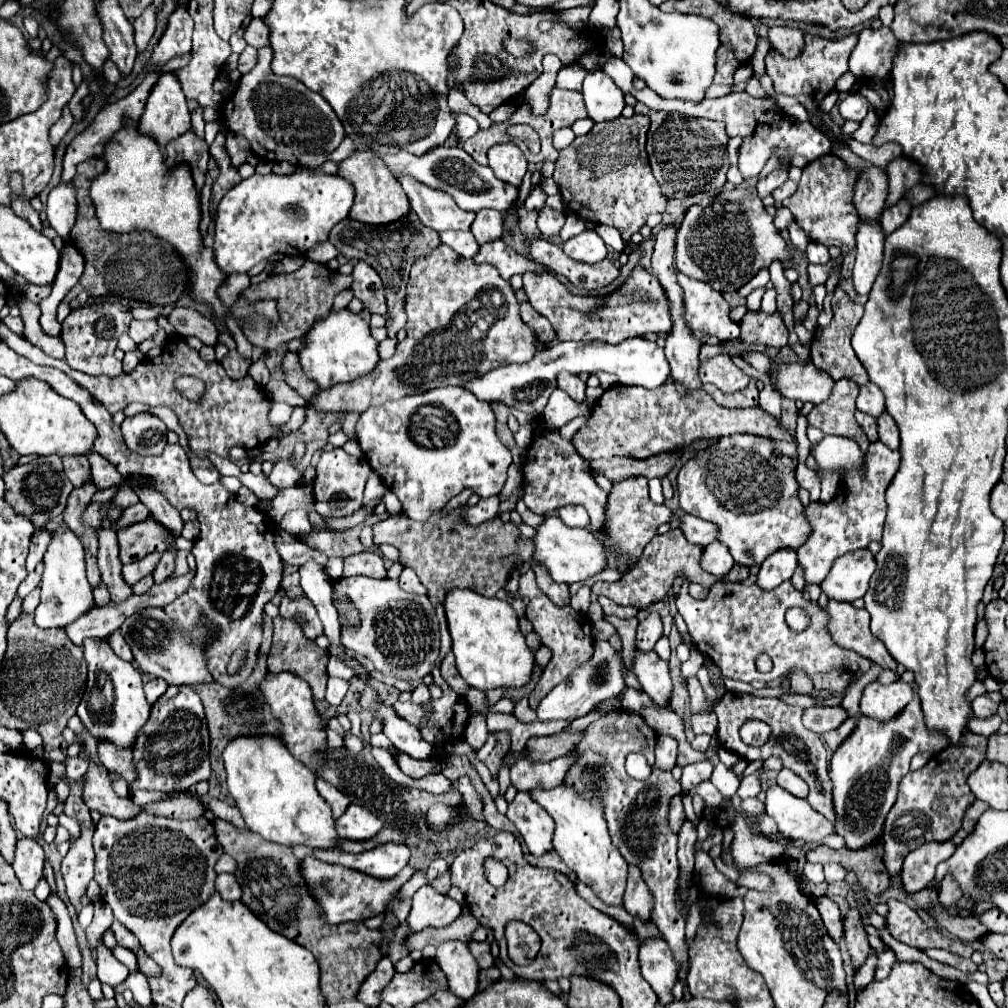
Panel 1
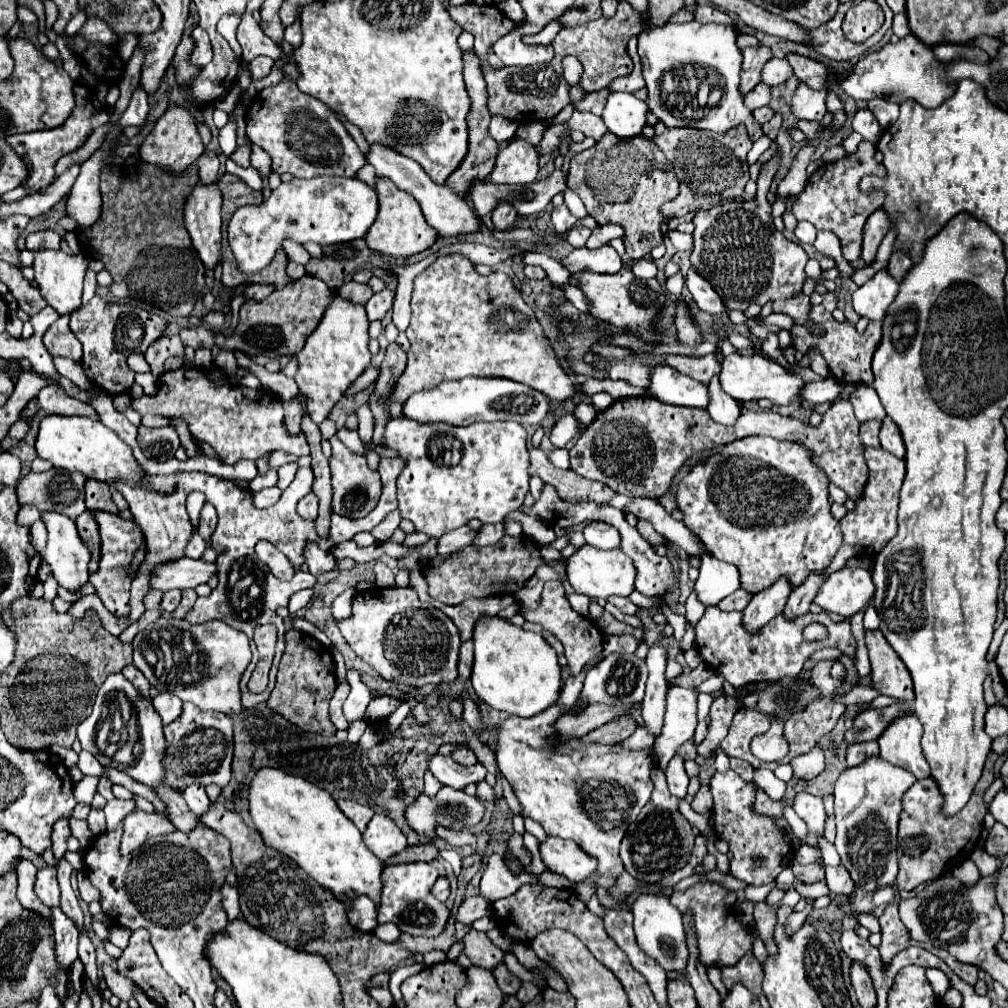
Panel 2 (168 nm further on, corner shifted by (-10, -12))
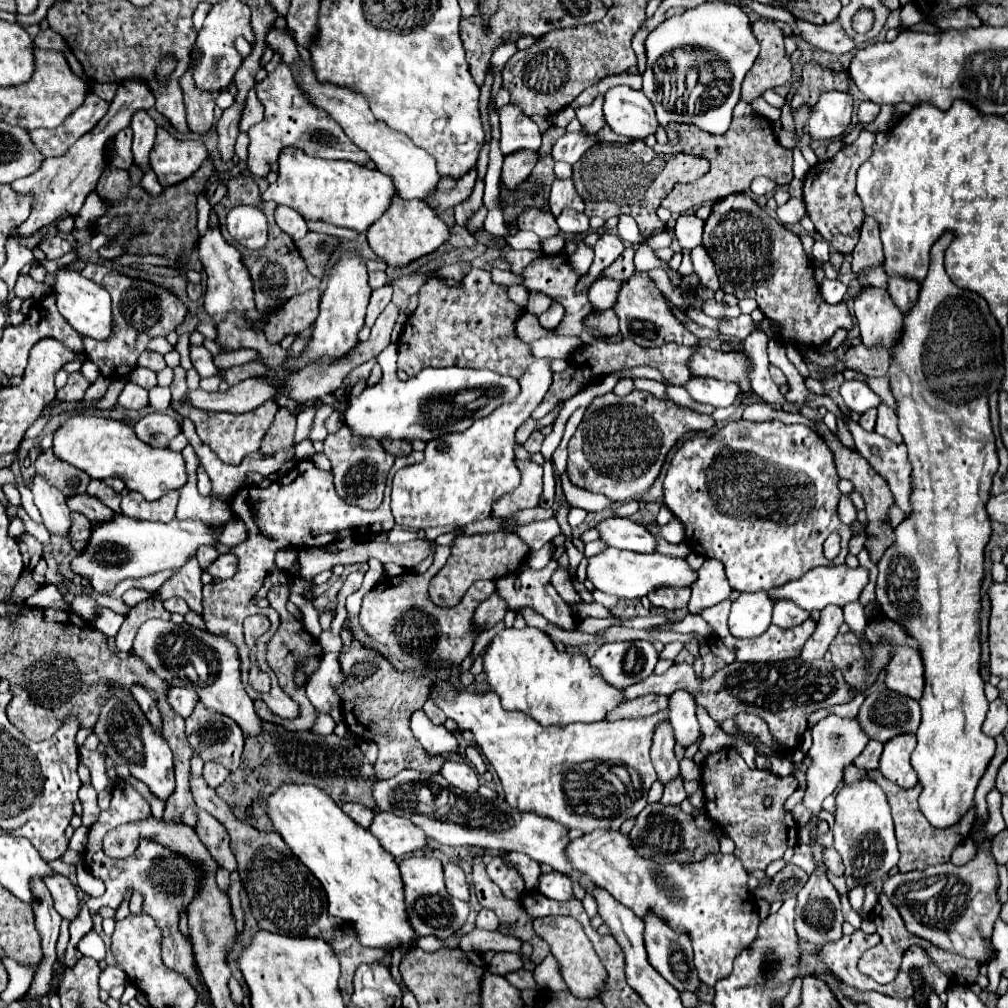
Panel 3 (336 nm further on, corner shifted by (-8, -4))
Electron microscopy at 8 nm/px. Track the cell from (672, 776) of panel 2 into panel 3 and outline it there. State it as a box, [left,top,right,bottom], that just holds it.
[662,775,686,805]

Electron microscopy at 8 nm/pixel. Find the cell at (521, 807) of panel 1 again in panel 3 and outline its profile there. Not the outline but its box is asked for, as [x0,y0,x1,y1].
[568,831,758,987]

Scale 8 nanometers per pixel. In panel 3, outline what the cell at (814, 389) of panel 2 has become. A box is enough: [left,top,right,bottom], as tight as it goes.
[840,379,882,413]

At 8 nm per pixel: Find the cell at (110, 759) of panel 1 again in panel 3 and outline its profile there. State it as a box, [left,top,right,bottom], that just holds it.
[194,811,236,871]

